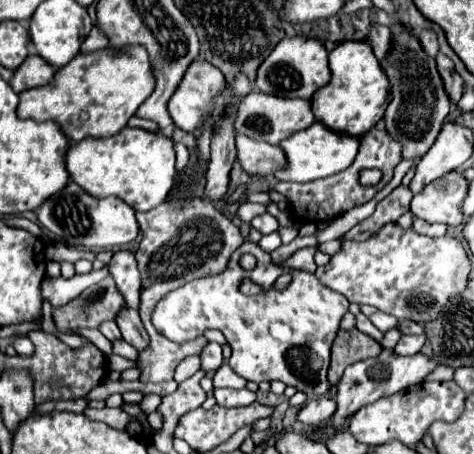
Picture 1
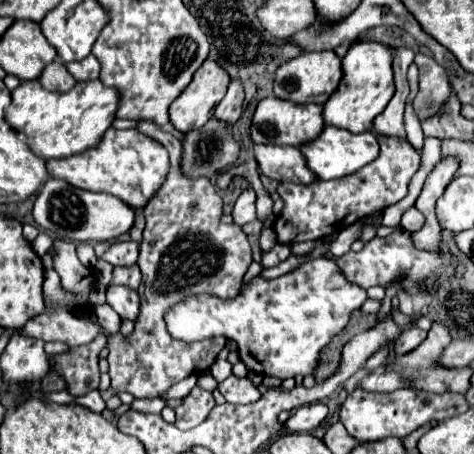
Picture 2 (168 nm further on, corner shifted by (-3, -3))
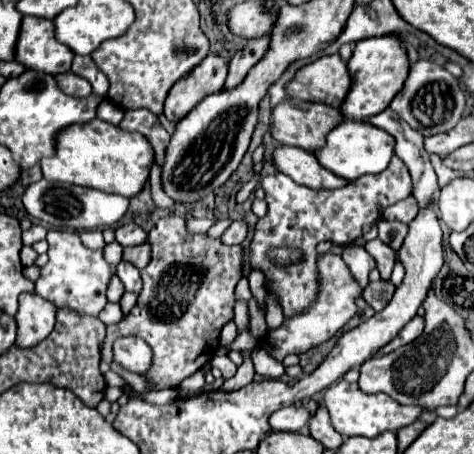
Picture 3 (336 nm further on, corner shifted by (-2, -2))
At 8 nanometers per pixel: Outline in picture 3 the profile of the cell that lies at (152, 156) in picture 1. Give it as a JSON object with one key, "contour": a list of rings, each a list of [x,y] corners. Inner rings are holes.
{"contour":[[[92,119],[90,123],[74,123],[62,129],[56,135],[56,155],[42,159],[40,163],[44,177],[50,181],[66,181],[130,199],[138,195],[148,181],[152,161],[154,149],[144,135],[124,131],[102,119]]]}

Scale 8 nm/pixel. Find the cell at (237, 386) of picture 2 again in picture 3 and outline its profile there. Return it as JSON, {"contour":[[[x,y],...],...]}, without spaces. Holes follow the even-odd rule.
{"contour":[[[228,355],[214,357],[214,359],[212,359],[212,365],[214,365],[214,367],[218,367],[218,369],[222,371],[222,377],[224,377],[224,379],[234,377],[234,373],[236,373],[236,369],[238,369],[238,367],[228,359]]]}

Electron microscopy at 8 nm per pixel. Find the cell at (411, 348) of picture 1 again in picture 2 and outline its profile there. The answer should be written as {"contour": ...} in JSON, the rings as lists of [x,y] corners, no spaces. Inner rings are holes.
{"contour":[[[411,326],[411,328],[403,330],[403,332],[399,334],[399,338],[393,342],[395,356],[399,358],[399,356],[403,356],[403,354],[411,352],[411,350],[413,350],[413,348],[417,348],[425,338],[427,338],[427,332],[423,332],[423,330],[421,330],[421,328],[417,328],[417,326]]]}

